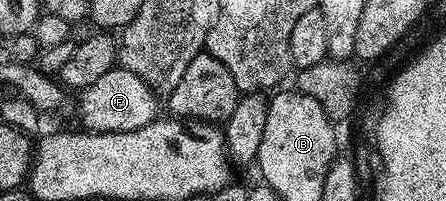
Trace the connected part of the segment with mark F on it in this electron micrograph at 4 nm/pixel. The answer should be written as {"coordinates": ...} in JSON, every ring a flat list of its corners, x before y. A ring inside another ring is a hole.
{"coordinates":[[117,67,106,71,102,79,90,83,90,87,79,90,80,121,85,130,94,133,125,133,138,131,138,127,146,127,157,120,157,94,134,71]]}

